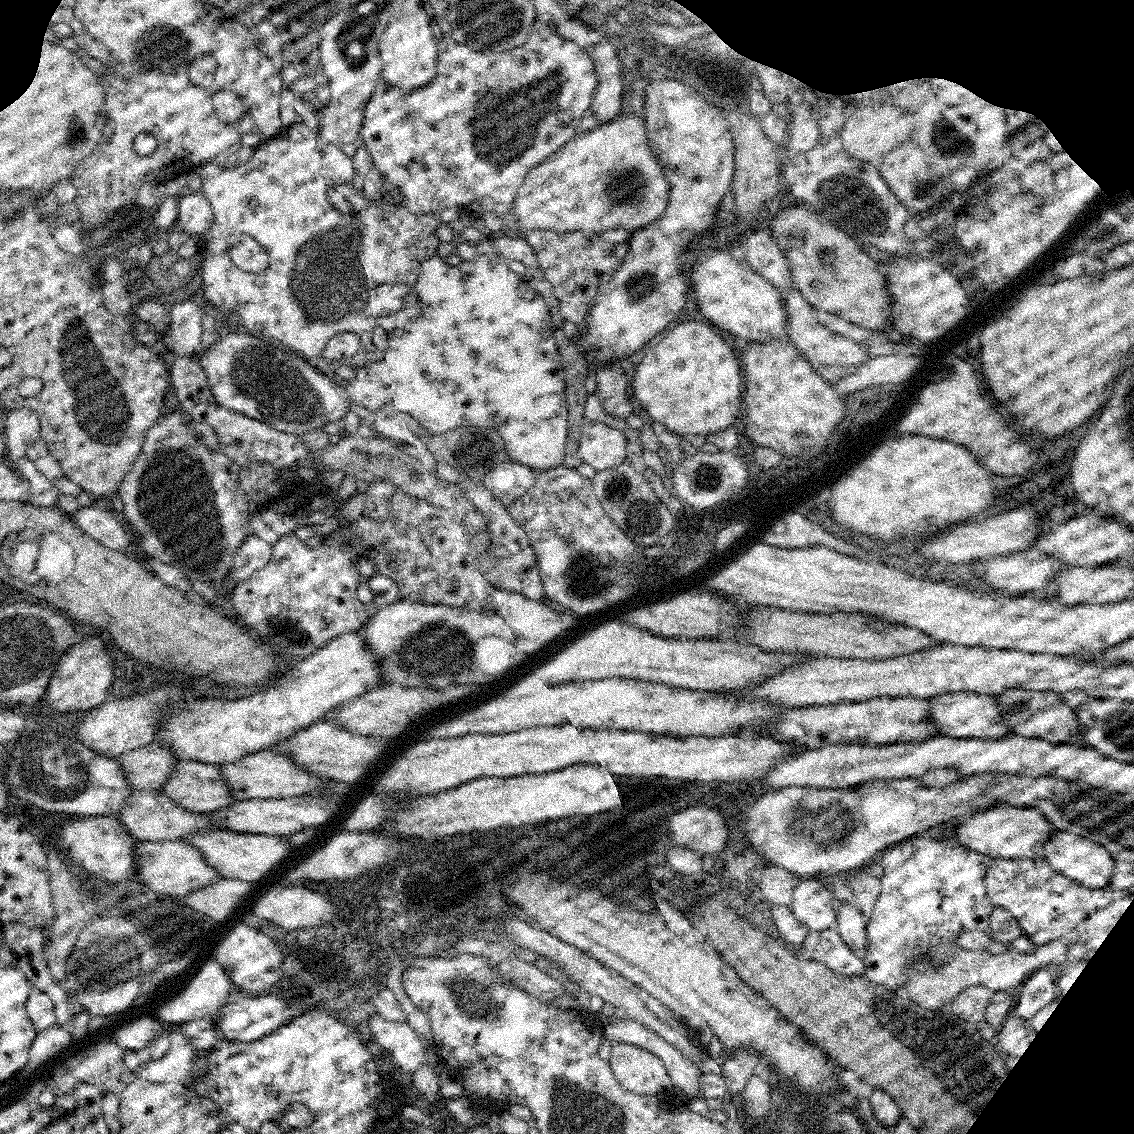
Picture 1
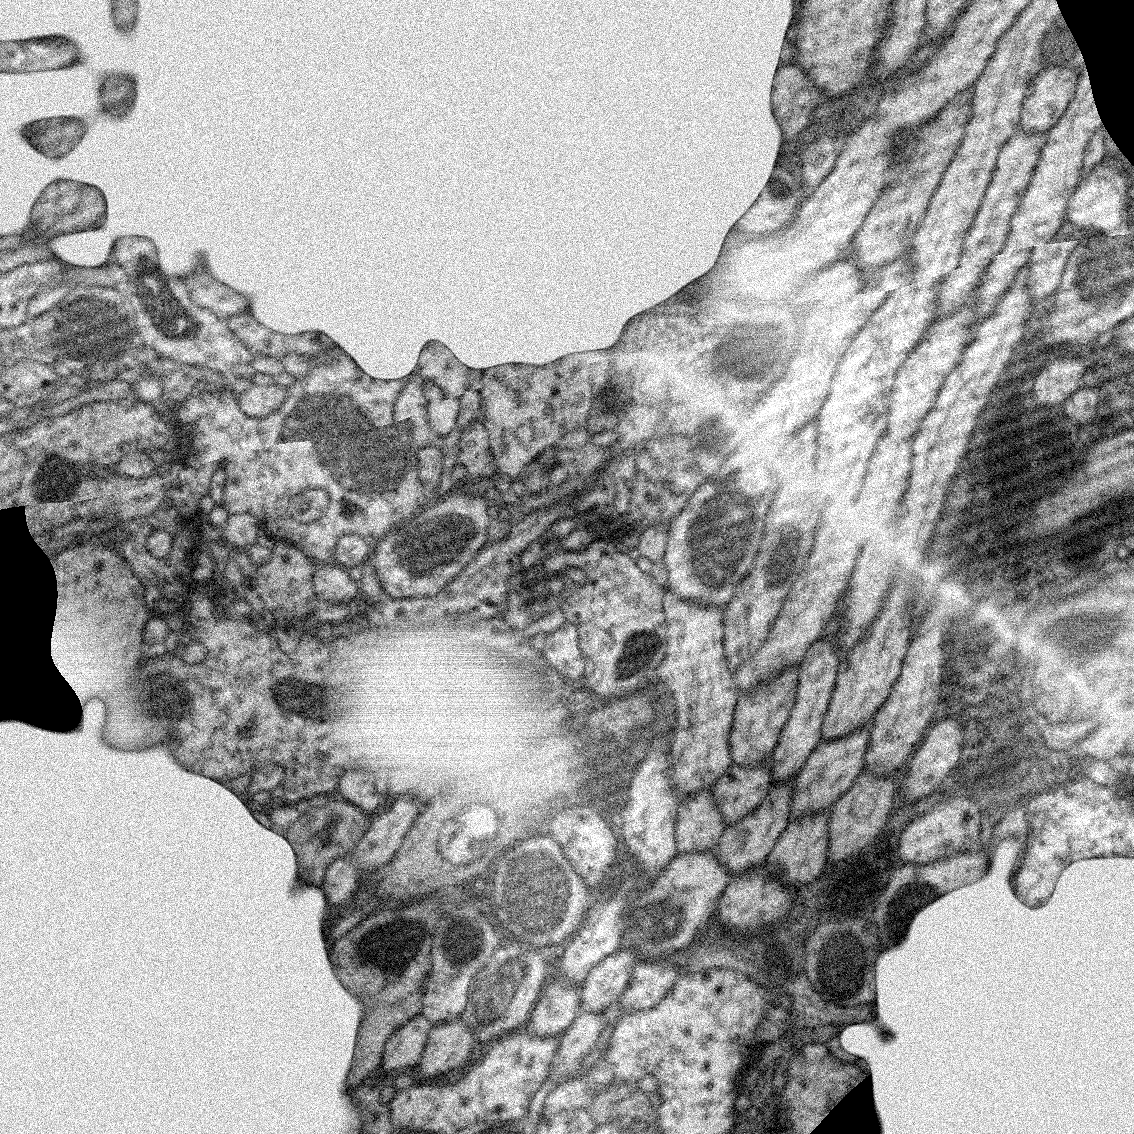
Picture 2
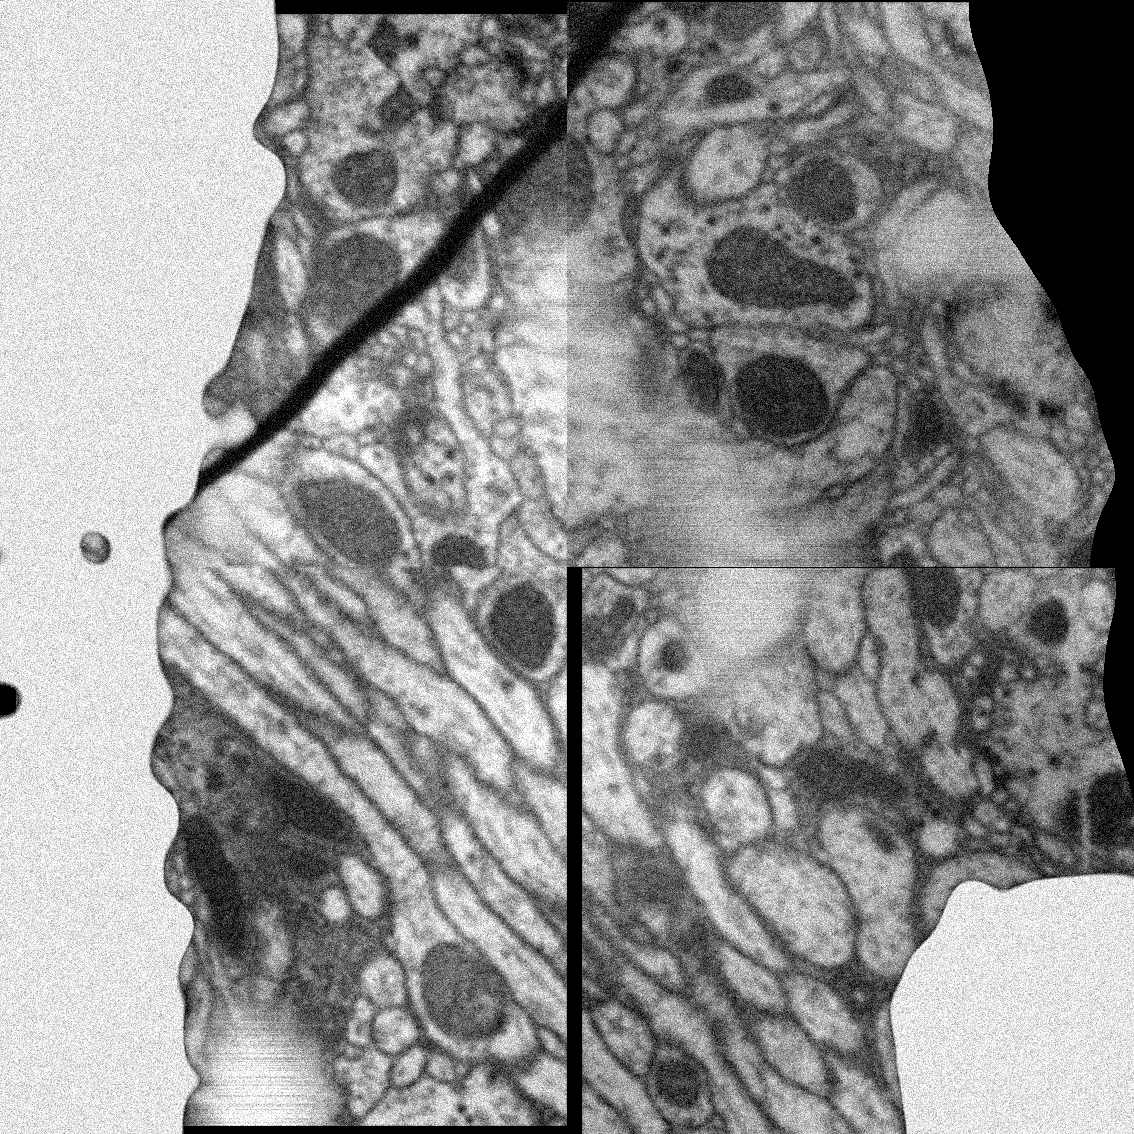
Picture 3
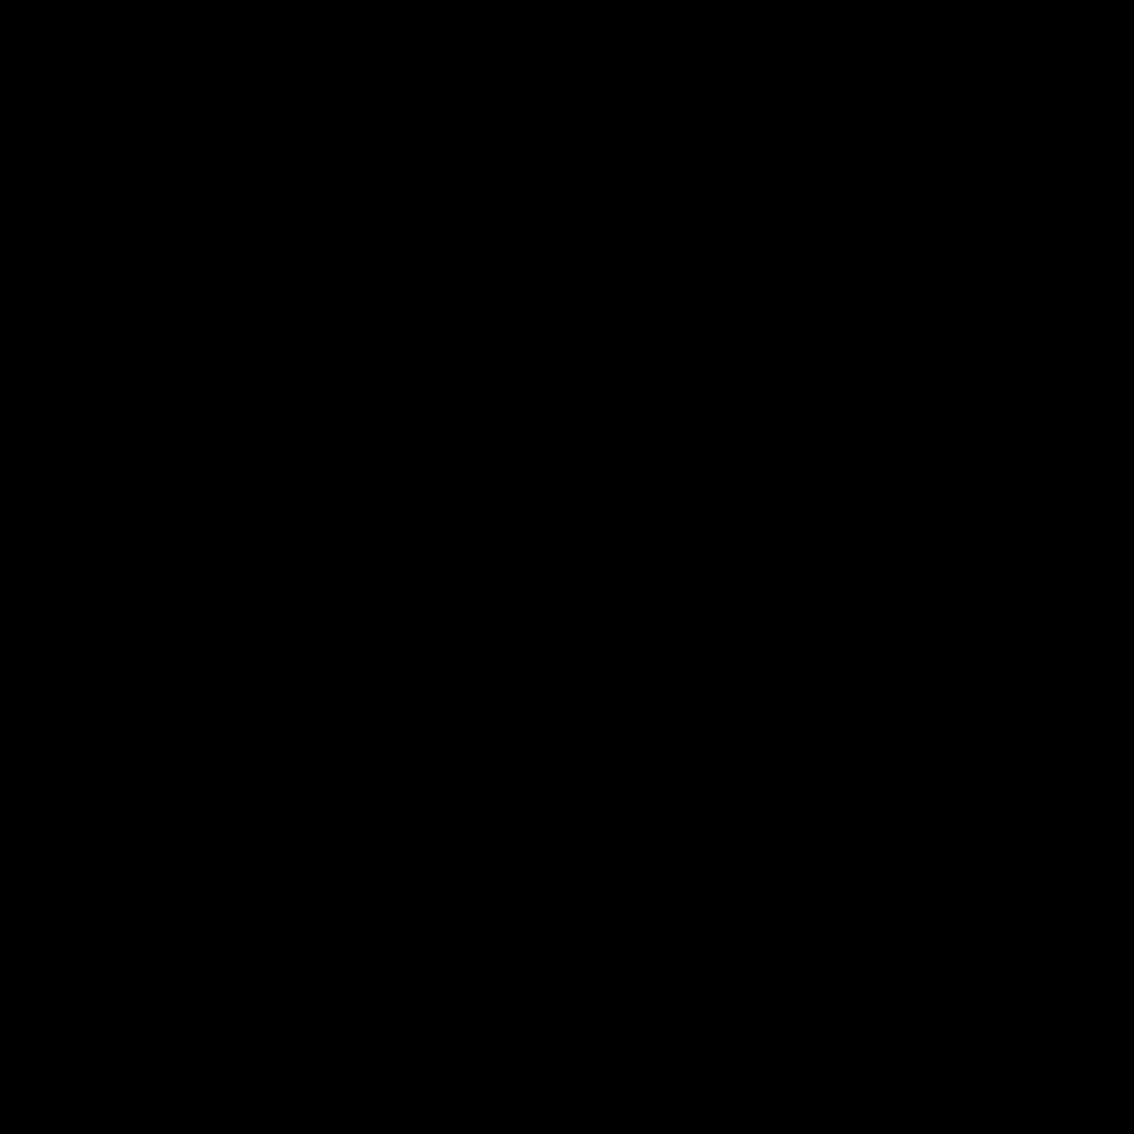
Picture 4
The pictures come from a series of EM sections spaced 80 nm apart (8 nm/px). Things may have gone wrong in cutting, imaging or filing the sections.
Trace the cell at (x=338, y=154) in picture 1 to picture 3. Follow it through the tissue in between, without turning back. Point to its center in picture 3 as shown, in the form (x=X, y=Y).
(x=605, y=127)

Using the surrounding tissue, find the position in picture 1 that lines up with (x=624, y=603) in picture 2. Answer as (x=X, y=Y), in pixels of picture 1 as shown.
(x=321, y=592)

